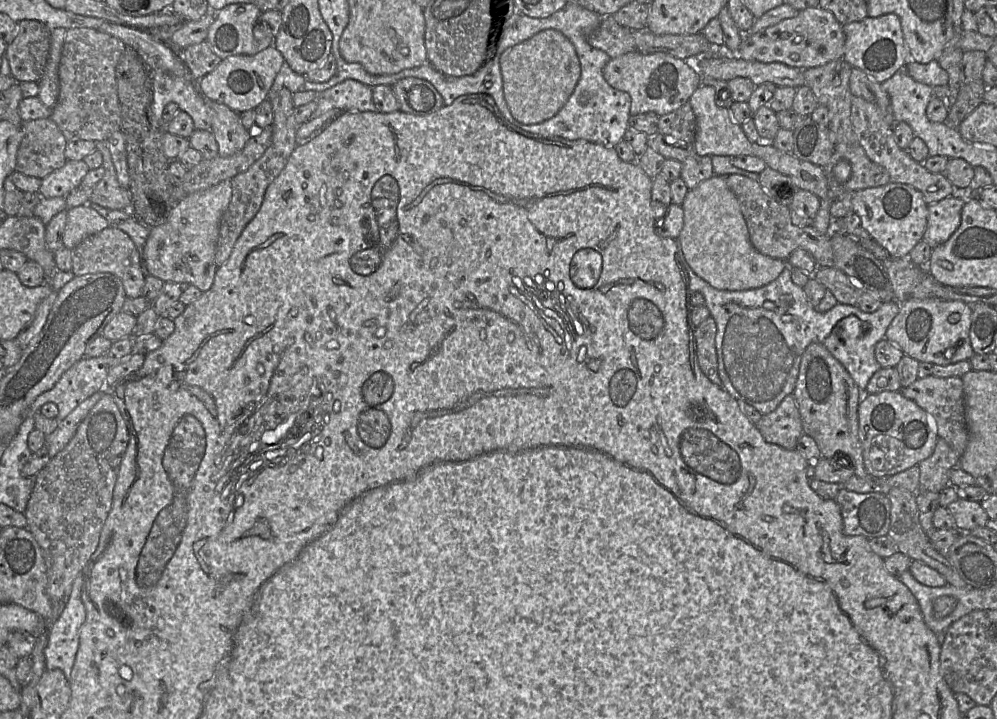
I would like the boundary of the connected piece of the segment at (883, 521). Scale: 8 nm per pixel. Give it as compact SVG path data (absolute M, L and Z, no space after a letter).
M841 487L835 501L840 507L845 535L860 535L868 539L887 536L890 528L891 504L886 493L856 493Z

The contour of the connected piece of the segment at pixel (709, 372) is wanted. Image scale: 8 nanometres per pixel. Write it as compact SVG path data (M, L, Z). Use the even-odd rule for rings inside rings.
M709 316L694 329L694 338L700 369L711 382L722 386L718 374L718 360L715 344L716 332L716 322L712 316Z

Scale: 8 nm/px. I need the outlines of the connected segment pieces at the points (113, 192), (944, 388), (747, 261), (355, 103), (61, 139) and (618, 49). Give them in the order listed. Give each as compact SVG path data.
M97 141L96 150L102 155L104 175L92 189L88 204L96 204L110 210L129 210L131 195L129 189L118 183L107 141Z
M931 374L924 378L917 378L910 386L902 388L901 393L913 400L929 415L938 438L943 439L961 457L968 443L962 379L960 377L941 378Z
M714 175L688 191L682 203L684 226L678 242L692 271L713 288L726 291L761 288L782 273L787 261L763 255L754 248L739 201L727 186L726 177Z
M351 78L319 92L316 100L317 107L310 118L320 116L328 110L376 111L371 87Z
M49 117L22 124L22 140L15 171L40 180L61 168L67 161L67 140Z
M612 15L602 18L600 26L589 37L589 44L606 52L610 58L637 51L630 28L620 25Z

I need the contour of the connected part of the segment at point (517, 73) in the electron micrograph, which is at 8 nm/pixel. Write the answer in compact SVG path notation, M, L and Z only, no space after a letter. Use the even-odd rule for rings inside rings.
M547 29L547 30L537 33L531 39L523 42L517 47L510 49L508 51L505 51L502 57L500 58L500 77L501 77L501 83L502 83L502 89L503 89L505 102L507 104L507 108L506 108L506 104L504 104L503 107L507 110L507 116L513 121L513 124L515 126L520 127L521 129L522 129L522 126L524 125L539 124L539 123L547 121L551 117L555 116L566 104L566 102L568 101L572 93L574 92L574 89L576 88L576 85L580 79L580 76L581 76L580 61L577 56L576 50L570 40L558 30Z

